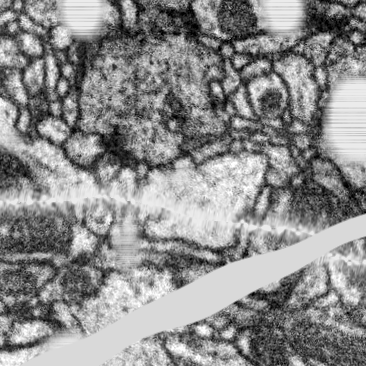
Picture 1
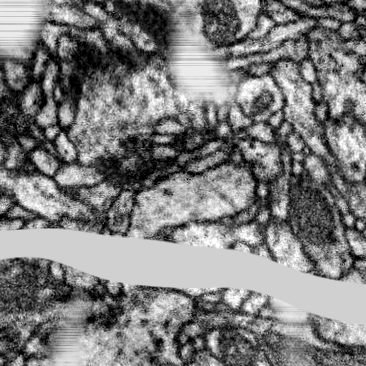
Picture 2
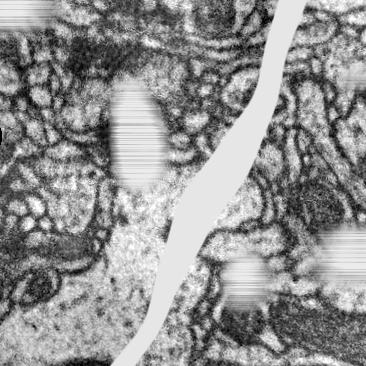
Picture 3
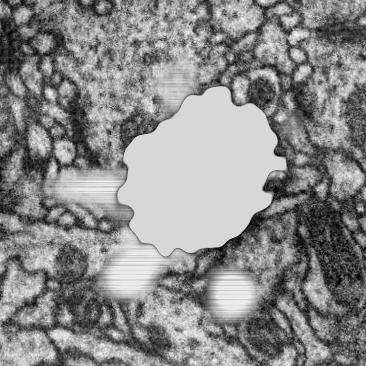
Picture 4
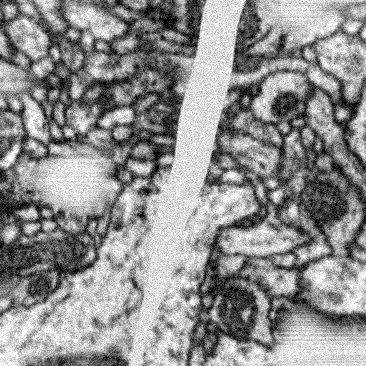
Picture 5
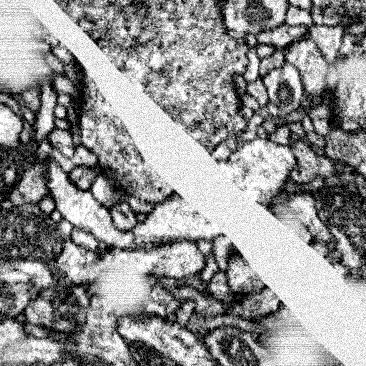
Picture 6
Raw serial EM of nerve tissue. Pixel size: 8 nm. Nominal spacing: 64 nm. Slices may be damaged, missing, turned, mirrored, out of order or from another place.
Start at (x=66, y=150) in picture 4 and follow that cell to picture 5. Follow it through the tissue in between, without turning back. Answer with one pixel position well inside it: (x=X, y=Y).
(x=37, y=126)

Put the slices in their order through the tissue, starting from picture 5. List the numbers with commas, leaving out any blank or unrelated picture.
5, 3, 2, 1, 6, 4

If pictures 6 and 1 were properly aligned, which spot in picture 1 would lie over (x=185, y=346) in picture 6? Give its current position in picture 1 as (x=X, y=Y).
(x=222, y=352)

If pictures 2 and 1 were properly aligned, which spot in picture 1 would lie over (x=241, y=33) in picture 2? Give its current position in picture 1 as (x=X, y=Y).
(x=255, y=28)

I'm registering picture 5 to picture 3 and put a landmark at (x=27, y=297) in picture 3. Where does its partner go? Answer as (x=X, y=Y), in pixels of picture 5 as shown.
(x=28, y=298)

